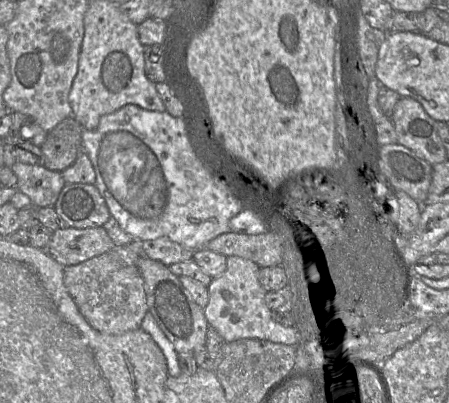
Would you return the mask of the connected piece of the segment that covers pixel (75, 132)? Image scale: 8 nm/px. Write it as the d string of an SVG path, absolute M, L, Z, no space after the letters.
M67 117L48 132L41 146L42 165L62 172L82 153L82 126L73 117Z

